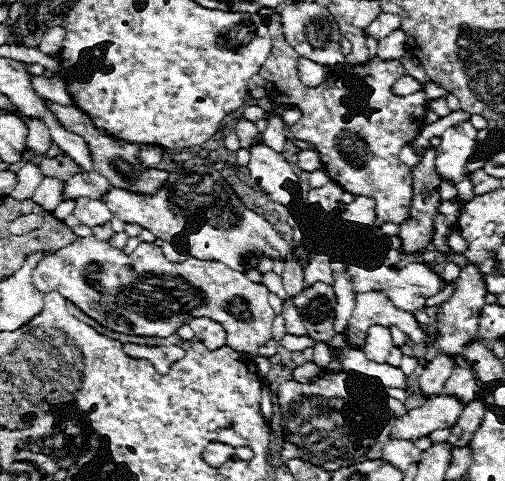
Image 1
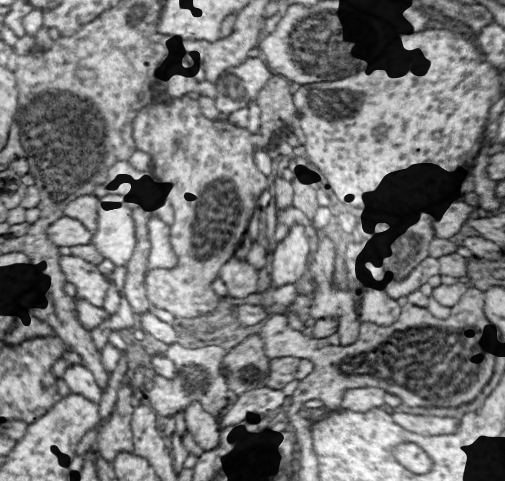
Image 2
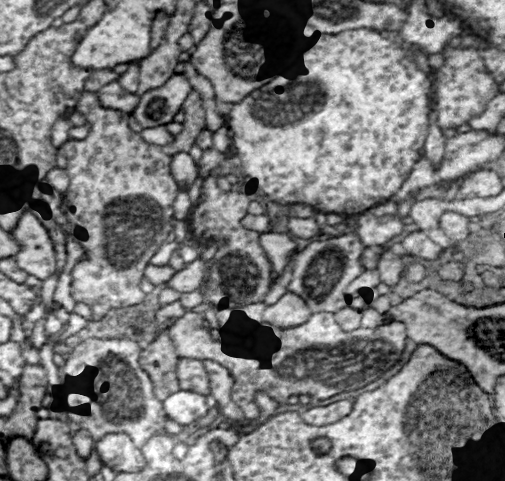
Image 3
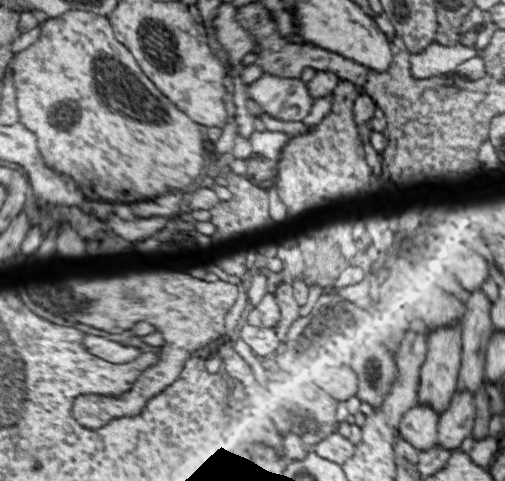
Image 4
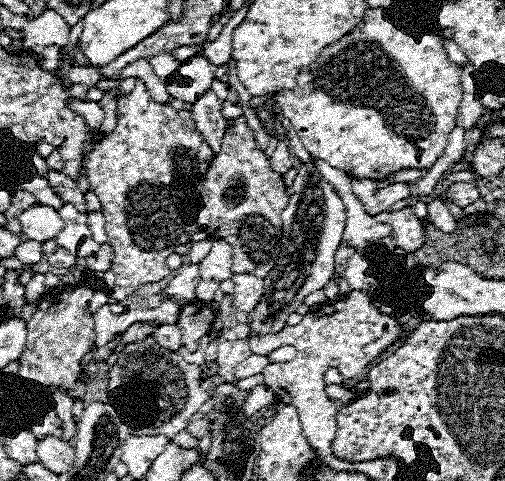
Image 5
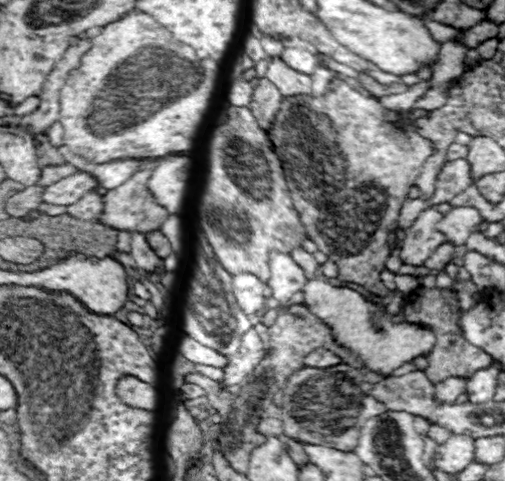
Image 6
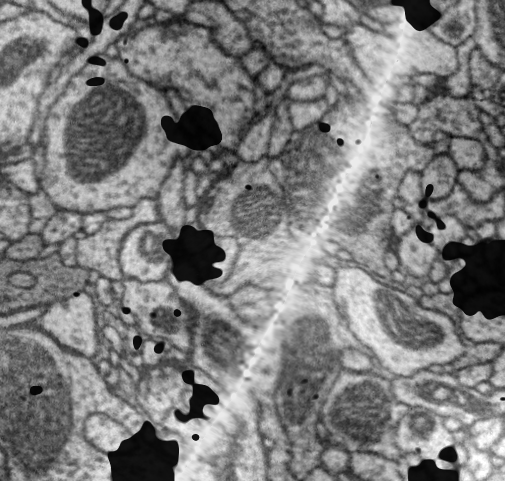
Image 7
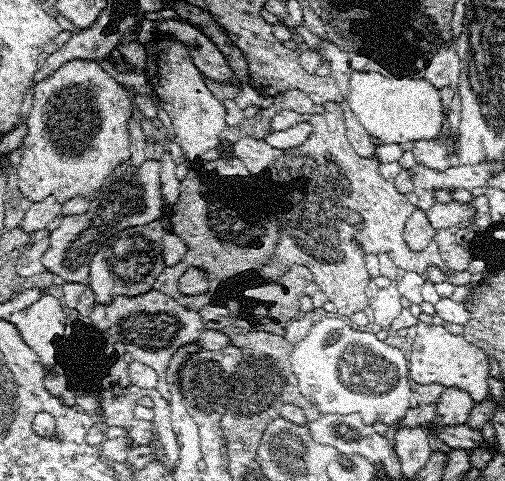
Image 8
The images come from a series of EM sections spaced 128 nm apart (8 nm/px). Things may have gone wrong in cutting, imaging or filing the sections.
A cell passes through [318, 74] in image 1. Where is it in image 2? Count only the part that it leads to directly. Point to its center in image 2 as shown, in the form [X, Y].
[253, 121]

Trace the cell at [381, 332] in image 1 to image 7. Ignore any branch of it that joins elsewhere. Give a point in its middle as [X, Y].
[383, 474]

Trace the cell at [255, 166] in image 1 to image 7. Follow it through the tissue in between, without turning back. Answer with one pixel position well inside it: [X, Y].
[356, 296]

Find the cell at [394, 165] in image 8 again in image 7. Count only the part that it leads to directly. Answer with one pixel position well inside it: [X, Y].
[405, 113]

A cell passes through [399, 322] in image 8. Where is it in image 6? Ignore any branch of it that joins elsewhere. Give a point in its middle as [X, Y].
[442, 256]

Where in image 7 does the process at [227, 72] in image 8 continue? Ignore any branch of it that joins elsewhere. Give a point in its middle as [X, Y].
[230, 33]

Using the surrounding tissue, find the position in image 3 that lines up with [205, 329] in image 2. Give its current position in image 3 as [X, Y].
[128, 320]

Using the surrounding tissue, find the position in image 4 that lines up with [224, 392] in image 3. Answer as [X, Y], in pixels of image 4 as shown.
[233, 327]

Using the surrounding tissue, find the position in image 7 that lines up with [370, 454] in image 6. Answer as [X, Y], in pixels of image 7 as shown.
[406, 446]

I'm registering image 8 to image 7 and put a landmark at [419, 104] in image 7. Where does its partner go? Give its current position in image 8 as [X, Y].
[396, 165]

